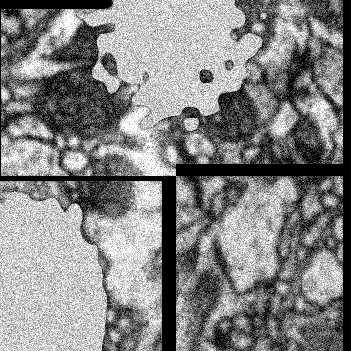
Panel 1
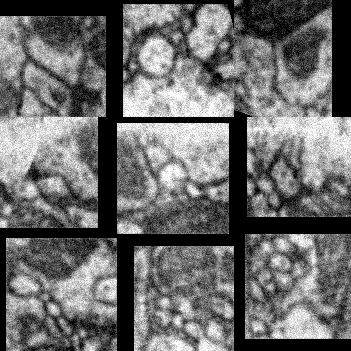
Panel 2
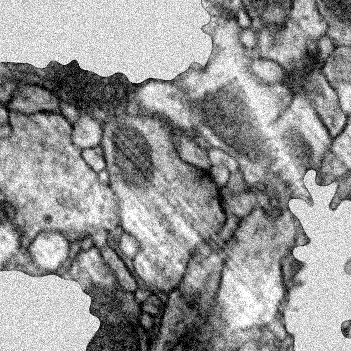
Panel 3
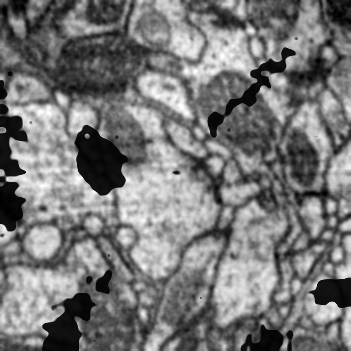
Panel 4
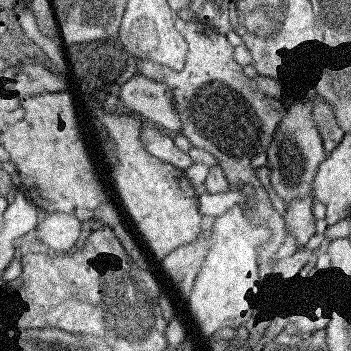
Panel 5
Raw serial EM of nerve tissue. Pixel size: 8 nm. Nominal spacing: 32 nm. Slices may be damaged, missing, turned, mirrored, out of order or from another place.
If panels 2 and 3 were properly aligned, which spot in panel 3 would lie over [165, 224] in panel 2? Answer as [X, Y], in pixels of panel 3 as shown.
[110, 93]

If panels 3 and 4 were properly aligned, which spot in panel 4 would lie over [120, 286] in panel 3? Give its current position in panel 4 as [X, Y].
[116, 276]

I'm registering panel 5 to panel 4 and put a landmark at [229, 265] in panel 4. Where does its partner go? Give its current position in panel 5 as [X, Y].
[207, 277]

